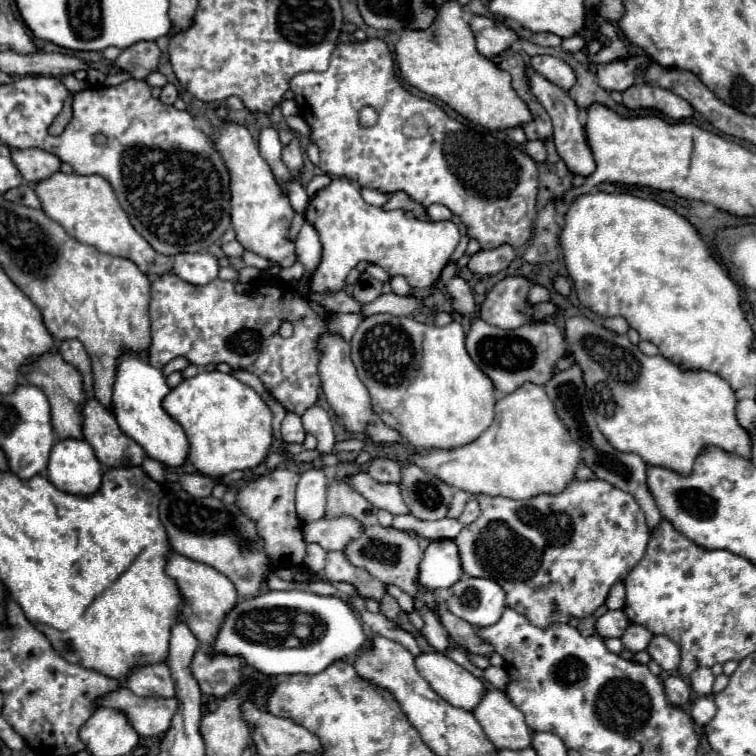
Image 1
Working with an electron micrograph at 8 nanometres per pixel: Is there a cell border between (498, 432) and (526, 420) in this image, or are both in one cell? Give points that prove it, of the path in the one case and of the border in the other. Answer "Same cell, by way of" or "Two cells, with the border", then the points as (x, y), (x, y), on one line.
Same cell, by way of (515, 432)

